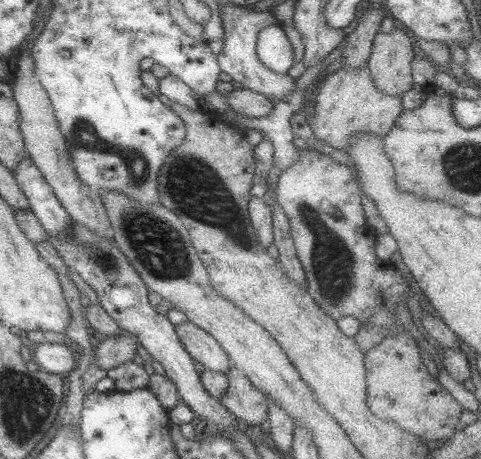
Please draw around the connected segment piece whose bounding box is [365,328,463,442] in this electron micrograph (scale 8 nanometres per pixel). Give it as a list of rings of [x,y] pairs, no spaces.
[[[401,330],[399,334],[395,334],[395,336],[386,337],[385,340],[377,344],[374,348],[371,348],[367,353],[365,353],[365,364],[366,364],[366,378],[367,378],[367,405],[368,408],[372,411],[372,414],[374,416],[377,416],[378,418],[385,419],[386,421],[391,421],[396,423],[398,427],[400,427],[402,430],[405,430],[406,432],[409,432],[410,434],[415,434],[416,436],[428,440],[438,440],[438,441],[445,441],[447,438],[450,438],[457,430],[456,425],[459,424],[461,414],[463,411],[462,406],[460,406],[460,403],[440,384],[440,381],[438,379],[435,379],[430,375],[430,372],[428,369],[426,369],[426,365],[423,363],[423,360],[421,359],[420,353],[419,353],[419,346],[416,343],[416,340],[409,340],[406,342],[402,342],[403,338],[401,338],[401,335],[404,332],[408,332],[407,330]]]

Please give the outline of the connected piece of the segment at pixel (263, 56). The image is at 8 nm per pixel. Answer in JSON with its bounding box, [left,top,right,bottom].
[256,22,294,74]

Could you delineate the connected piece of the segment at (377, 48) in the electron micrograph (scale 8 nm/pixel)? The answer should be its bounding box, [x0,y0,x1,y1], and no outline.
[369,23,417,95]

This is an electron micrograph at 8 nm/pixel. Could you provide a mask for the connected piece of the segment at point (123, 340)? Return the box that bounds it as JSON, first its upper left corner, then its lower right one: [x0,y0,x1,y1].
[94,330,137,371]

